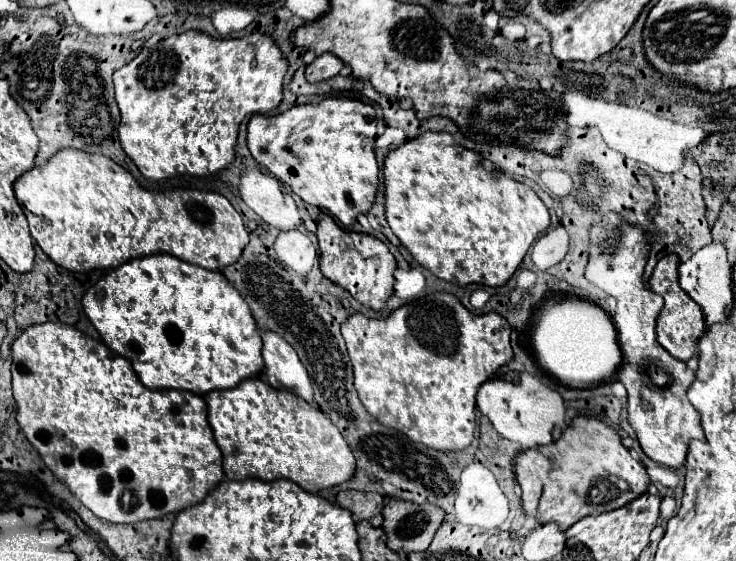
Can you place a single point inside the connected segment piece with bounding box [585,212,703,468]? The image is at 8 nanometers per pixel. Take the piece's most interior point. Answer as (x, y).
(664, 420)

